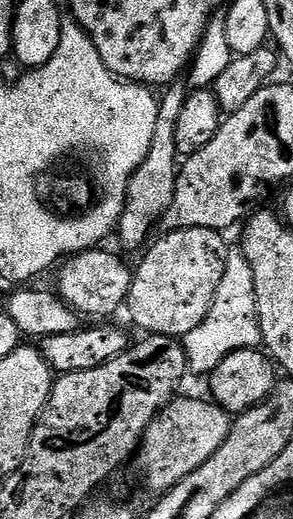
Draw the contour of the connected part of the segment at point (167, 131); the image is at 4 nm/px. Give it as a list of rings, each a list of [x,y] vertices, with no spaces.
[[[174,83],[162,93],[165,94],[160,94],[159,97],[157,107],[159,119],[155,123],[155,139],[151,141],[151,151],[147,153],[147,159],[143,159],[139,171],[133,173],[125,196],[125,210],[119,226],[121,245],[125,249],[139,248],[140,250],[150,240],[149,232],[153,228],[155,230],[158,228],[161,216],[174,201],[179,172],[179,154],[175,147],[175,123],[179,123],[179,115],[183,112],[187,89],[184,84]]]

